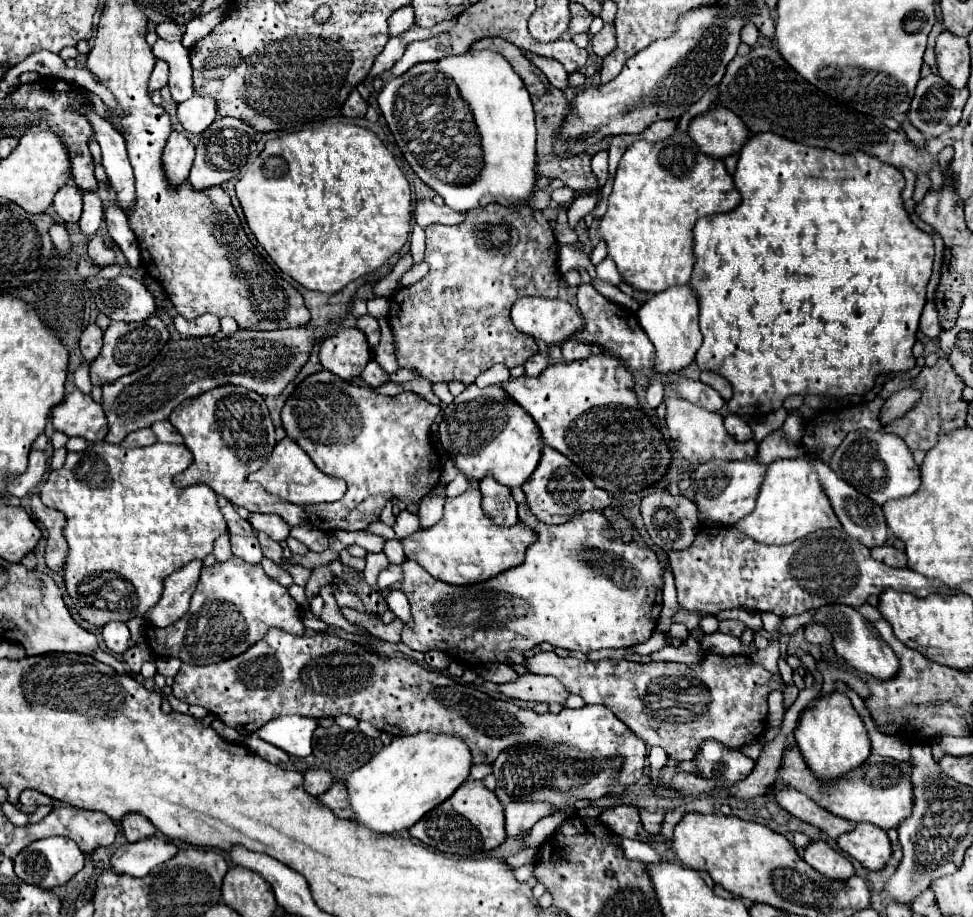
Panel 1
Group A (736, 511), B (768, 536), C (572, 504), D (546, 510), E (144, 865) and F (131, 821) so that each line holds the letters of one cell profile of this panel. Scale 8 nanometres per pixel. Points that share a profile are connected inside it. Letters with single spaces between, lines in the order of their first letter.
A
B
C D
E
F

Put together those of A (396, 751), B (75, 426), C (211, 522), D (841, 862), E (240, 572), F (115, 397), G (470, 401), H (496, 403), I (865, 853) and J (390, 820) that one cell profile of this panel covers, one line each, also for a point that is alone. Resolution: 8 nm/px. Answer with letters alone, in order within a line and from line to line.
A J
B
C
D
E
F
G H
I

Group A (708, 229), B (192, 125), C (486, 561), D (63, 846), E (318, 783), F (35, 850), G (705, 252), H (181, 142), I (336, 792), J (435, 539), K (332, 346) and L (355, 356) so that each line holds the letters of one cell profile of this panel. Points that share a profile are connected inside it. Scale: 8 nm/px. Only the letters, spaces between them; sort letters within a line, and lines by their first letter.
A G
B
C J
D F
E
H
I
K L

